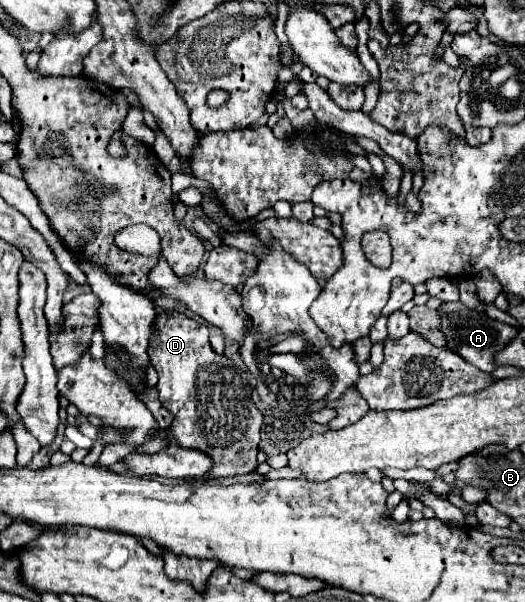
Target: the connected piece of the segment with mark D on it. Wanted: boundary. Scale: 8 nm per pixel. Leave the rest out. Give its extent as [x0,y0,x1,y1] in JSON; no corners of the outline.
[149,310,263,478]

